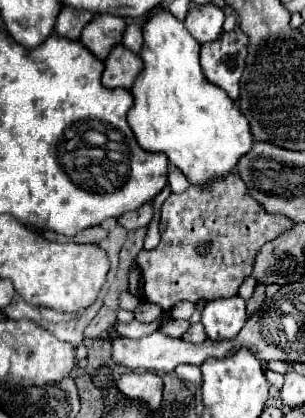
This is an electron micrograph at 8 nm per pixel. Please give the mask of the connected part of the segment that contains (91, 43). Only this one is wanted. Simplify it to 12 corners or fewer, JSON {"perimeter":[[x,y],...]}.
{"perimeter":[[98,16],[80,42],[100,60],[122,40],[126,20]]}

